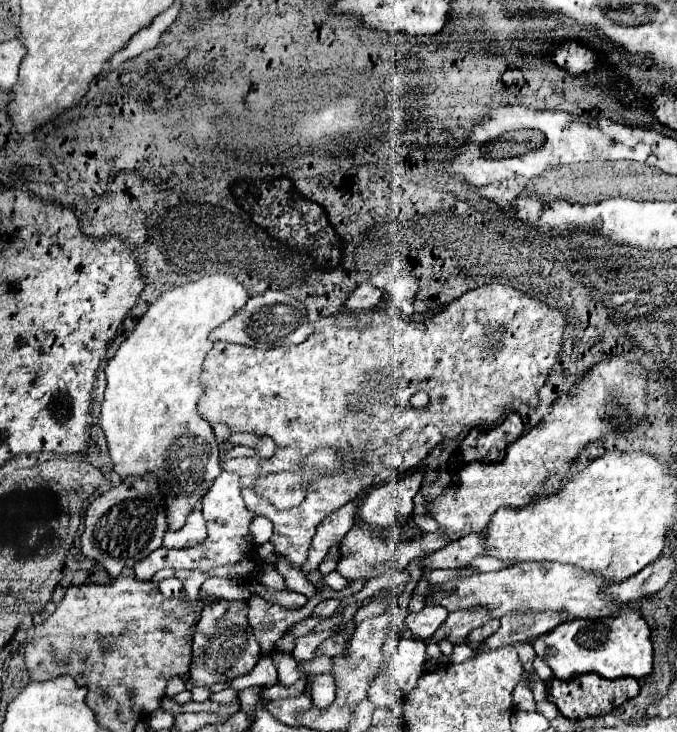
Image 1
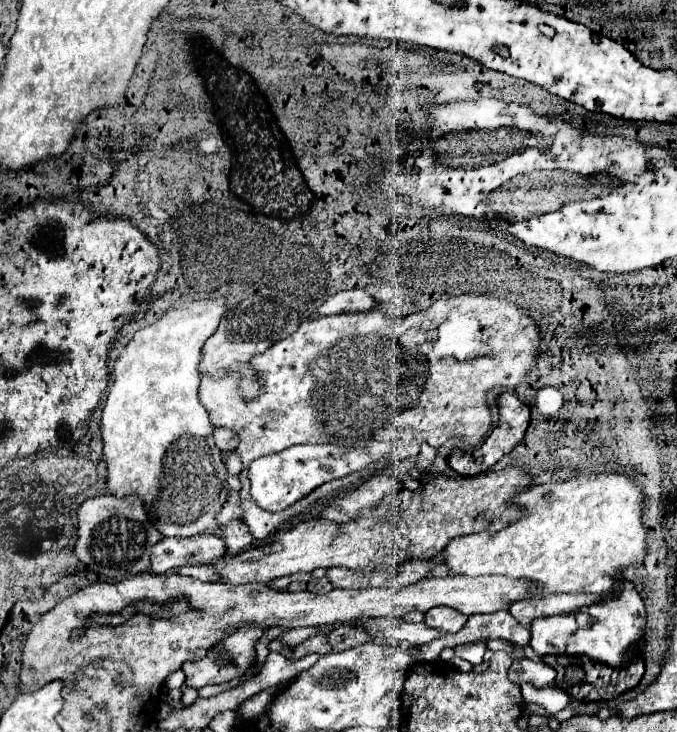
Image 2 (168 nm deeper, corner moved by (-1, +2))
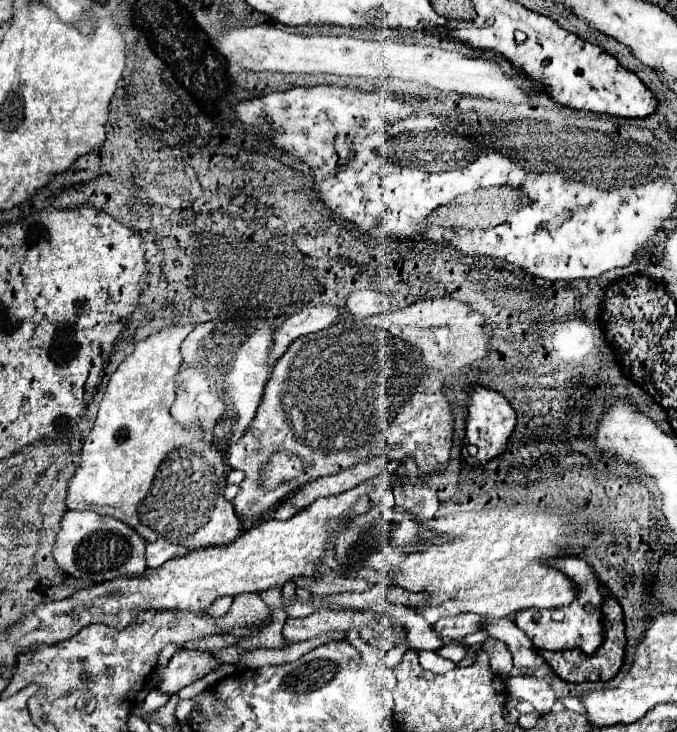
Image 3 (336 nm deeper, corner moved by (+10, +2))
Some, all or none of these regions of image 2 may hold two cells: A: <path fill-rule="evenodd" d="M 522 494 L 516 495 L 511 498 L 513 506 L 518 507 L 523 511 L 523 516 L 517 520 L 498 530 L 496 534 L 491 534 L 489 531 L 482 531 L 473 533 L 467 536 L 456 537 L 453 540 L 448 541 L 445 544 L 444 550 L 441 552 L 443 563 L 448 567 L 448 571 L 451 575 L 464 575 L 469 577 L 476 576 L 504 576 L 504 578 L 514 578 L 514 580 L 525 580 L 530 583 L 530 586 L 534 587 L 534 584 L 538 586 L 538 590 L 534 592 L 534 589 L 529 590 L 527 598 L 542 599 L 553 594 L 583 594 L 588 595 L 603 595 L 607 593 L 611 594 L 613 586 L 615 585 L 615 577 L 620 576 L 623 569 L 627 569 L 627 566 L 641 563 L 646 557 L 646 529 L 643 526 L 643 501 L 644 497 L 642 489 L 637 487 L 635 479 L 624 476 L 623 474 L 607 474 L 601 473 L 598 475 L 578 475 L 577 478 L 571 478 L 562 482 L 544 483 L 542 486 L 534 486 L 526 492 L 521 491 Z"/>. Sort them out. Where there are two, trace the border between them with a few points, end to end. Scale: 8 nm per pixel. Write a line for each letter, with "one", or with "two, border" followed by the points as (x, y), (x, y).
A: one

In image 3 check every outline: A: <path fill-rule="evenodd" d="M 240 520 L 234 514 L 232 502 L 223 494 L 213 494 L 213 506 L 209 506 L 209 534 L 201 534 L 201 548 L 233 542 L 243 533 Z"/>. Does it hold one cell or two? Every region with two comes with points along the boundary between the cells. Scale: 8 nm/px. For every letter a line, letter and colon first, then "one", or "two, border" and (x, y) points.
A: one

